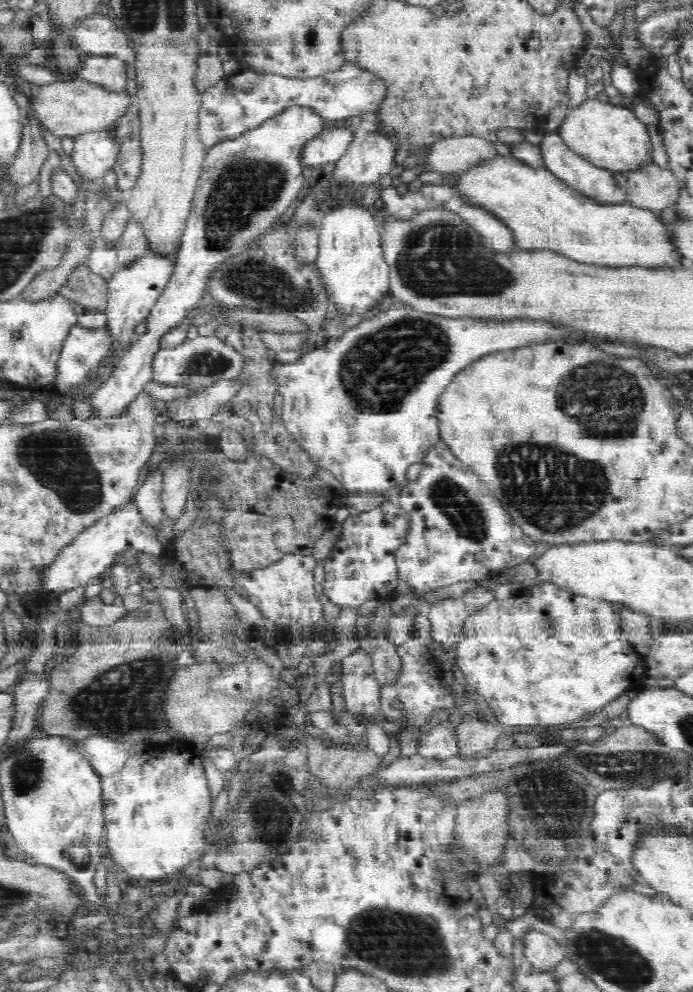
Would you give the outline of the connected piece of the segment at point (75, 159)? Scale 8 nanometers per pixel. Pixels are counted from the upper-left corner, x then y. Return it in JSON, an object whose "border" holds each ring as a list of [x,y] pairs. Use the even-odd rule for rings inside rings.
{"border":[[[108,129],[87,132],[73,137],[72,162],[84,182],[101,183],[105,174],[113,170],[117,160],[118,143]]]}

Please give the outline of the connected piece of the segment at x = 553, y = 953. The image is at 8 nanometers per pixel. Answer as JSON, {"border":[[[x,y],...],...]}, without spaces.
{"border":[[[531,930],[525,935],[524,946],[524,957],[532,961],[537,969],[552,969],[567,957],[565,947],[537,930]]]}

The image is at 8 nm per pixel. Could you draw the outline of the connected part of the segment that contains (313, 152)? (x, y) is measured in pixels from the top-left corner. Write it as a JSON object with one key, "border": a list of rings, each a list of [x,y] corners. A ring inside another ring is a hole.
{"border":[[[348,127],[319,131],[303,150],[304,166],[318,167],[328,162],[337,162],[347,151],[355,133]]]}

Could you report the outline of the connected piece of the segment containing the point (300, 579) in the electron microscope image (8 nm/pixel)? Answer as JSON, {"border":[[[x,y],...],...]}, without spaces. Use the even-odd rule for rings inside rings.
{"border":[[[286,552],[284,556],[280,556],[280,560],[264,568],[256,569],[247,575],[236,573],[236,581],[238,588],[258,608],[264,618],[276,622],[282,628],[292,630],[290,638],[300,640],[302,636],[308,638],[312,626],[316,622],[321,622],[324,616],[323,602],[319,599],[320,593],[316,591],[316,580],[312,574],[312,570],[319,562],[313,555],[304,556],[296,552]],[[298,622],[302,622],[302,630]]]}

